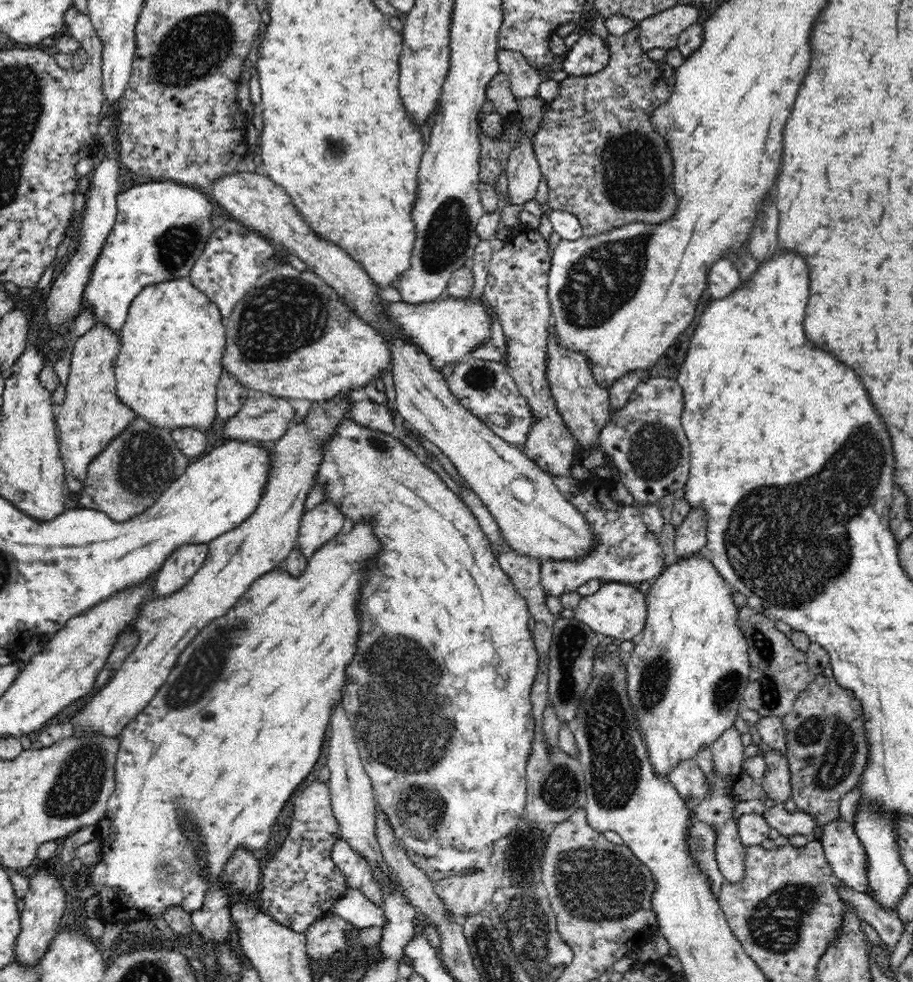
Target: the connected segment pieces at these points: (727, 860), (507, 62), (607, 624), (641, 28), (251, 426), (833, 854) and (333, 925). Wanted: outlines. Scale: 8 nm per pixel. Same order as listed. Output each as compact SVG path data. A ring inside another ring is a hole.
M710 746L699 748L698 754L693 760L698 765L698 769L705 774L709 786L706 796L694 808L695 818L715 828L717 832L715 859L717 860L718 868L723 874L724 880L732 884L739 883L744 876L746 847L742 844L740 835L738 835L738 825L736 825L738 818L732 815L732 810L734 810L736 802L738 802L731 794L732 779L726 779L726 777L720 777L718 773L714 773L715 763L713 762Z
M500 49L497 51L499 71L510 81L510 88L516 99L538 97L542 84L541 74L518 51Z
M604 582L594 594L583 596L573 612L577 620L587 624L600 636L612 637L617 643L635 640L644 631L646 623L645 598L644 593L640 592L635 584Z
M688 4L676 5L638 23L638 42L645 51L664 48L667 51L676 47L678 35L688 26L702 20L701 9Z
M282 397L248 398L239 414L225 422L221 438L271 443L284 436L294 416L296 410Z
M840 816L823 826L817 840L823 846L835 880L871 897L867 879L867 854L853 826Z
M330 912L316 918L305 932L307 953L318 962L332 962L337 950L347 952L347 936L354 929L358 929L357 926Z

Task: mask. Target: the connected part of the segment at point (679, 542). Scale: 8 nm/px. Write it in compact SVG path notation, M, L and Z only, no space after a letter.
M692 507L678 527L675 536L676 558L683 559L705 553L707 543L706 511L702 507Z

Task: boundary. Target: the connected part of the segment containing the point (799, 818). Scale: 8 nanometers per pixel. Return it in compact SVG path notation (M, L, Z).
M776 803L774 807L765 811L764 819L768 821L770 828L776 828L784 836L798 836L800 834L811 837L816 828L816 818L798 809L794 813L788 813L782 803Z

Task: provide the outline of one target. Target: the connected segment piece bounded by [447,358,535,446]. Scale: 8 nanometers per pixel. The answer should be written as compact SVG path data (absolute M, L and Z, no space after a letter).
M468 358L457 363L447 379L449 389L462 406L484 421L490 430L506 442L524 446L535 416L504 362Z

